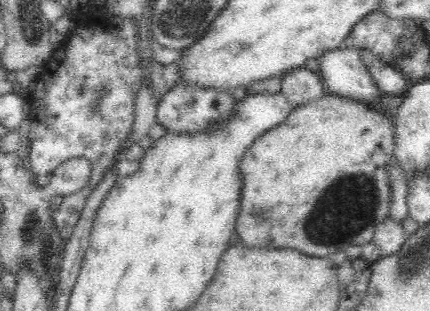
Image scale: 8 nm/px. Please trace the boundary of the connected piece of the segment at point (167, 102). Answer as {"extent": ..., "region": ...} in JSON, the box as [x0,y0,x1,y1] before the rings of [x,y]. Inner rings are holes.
{"extent":[156,81,235,132],"region":[[[179,81],[156,106],[156,122],[167,132],[196,131],[204,127],[211,119],[224,117],[233,108],[235,98],[230,92],[209,87],[209,85],[189,85]]]}

